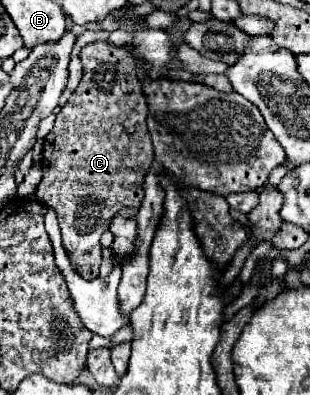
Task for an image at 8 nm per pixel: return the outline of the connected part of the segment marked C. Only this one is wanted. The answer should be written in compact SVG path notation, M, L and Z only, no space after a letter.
M103 39L103 41L93 41L89 45L83 47L81 51L81 63L83 63L83 77L81 77L81 83L77 87L77 91L71 95L71 99L67 101L65 107L61 107L61 113L55 117L55 125L51 129L51 133L45 137L45 143L43 143L43 179L37 187L37 201L41 201L45 207L53 209L57 219L59 219L59 229L61 229L61 239L63 239L63 247L71 259L71 265L75 267L75 271L83 277L83 279L95 279L99 277L99 265L101 265L101 233L105 229L109 229L109 223L113 219L113 215L119 211L119 209L125 209L125 207L139 207L141 201L143 201L143 179L149 171L149 167L153 165L153 145L151 145L151 137L149 137L149 131L147 131L147 123L145 123L145 117L147 117L147 101L141 93L141 83L137 79L137 73L135 73L135 59L131 55L131 51L125 47L125 45L113 45L111 41Z

